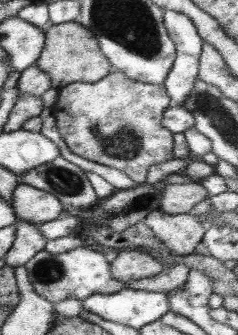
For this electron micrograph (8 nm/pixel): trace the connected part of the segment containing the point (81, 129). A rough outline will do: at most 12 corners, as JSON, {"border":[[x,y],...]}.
{"border":[[113,69],[51,107],[80,159],[145,183],[173,159],[164,84]]}

